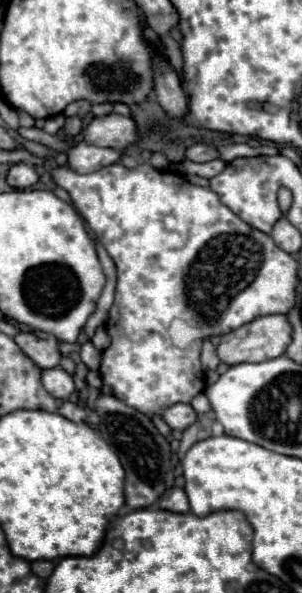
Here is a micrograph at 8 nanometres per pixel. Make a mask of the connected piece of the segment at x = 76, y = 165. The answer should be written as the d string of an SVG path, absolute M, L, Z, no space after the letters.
M81 141L81 143L77 143L69 151L69 167L75 173L93 173L93 171L97 171L101 167L107 167L111 163L117 163L119 157L121 155L115 149L87 145L85 141Z

